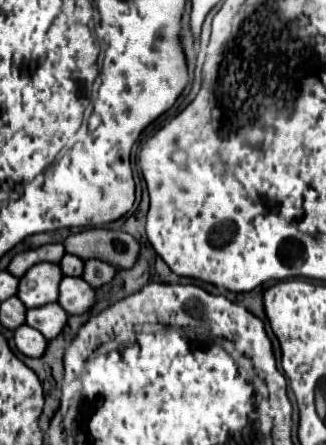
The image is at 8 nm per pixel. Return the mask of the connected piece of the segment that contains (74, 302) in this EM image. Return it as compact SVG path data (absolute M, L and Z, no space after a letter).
M63 276L59 282L59 306L67 312L67 314L83 314L91 308L95 300L95 292L93 288L81 280L81 278L73 278L73 276Z

